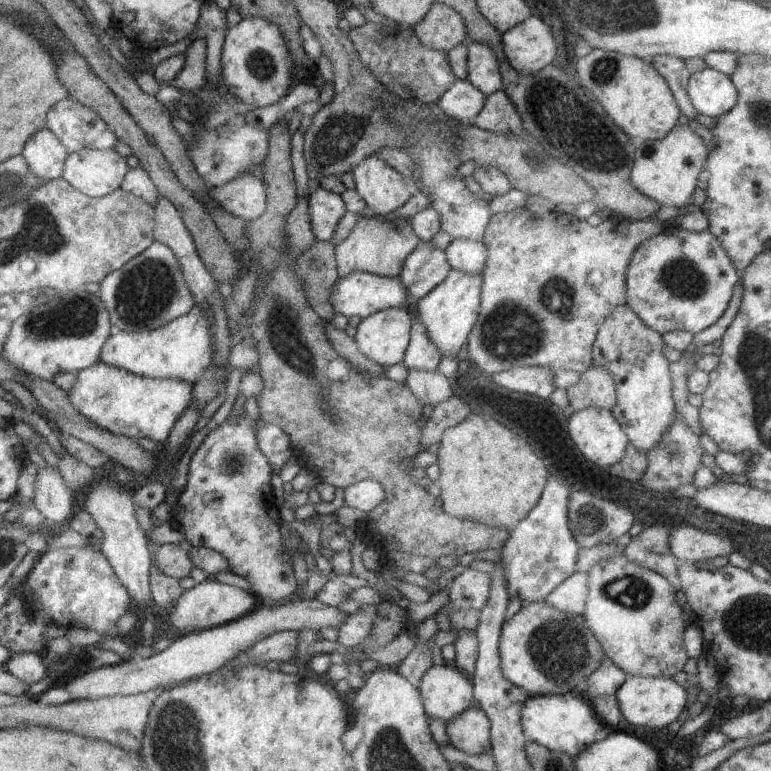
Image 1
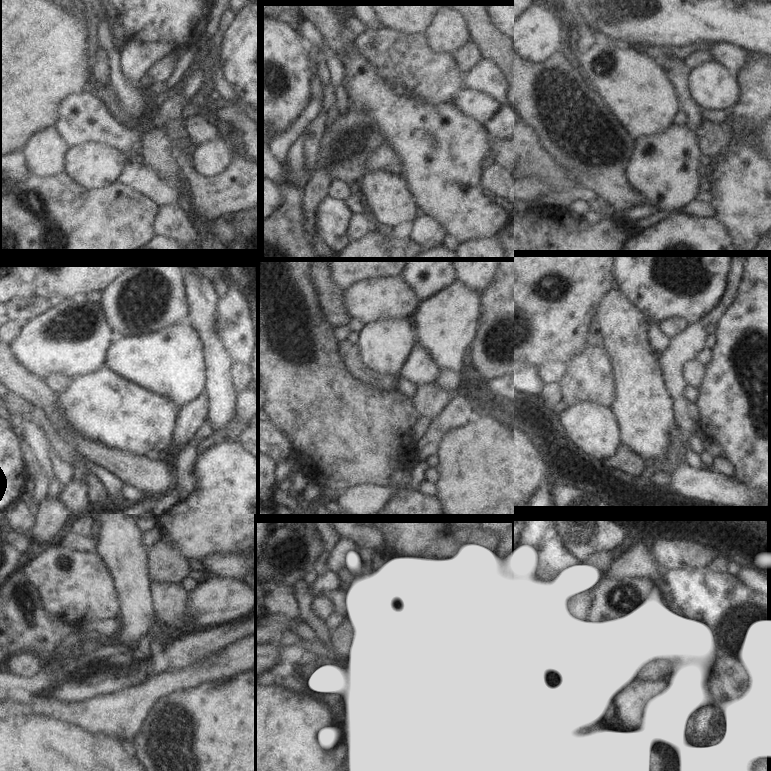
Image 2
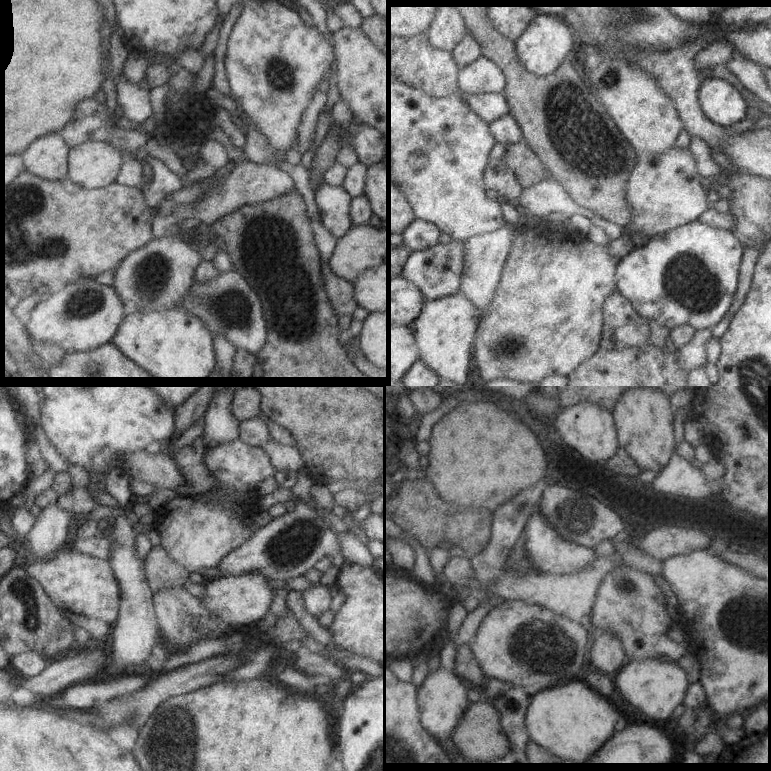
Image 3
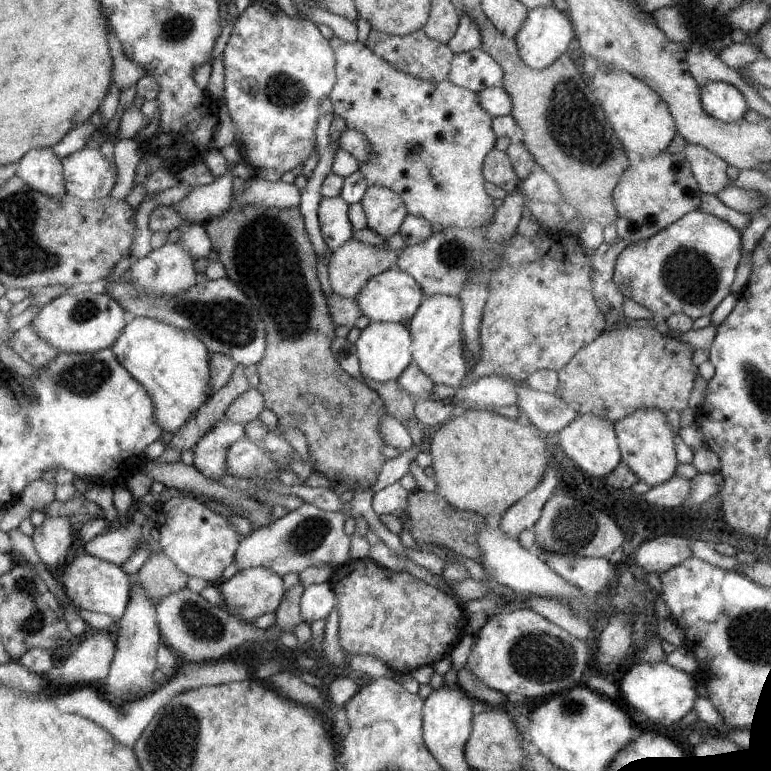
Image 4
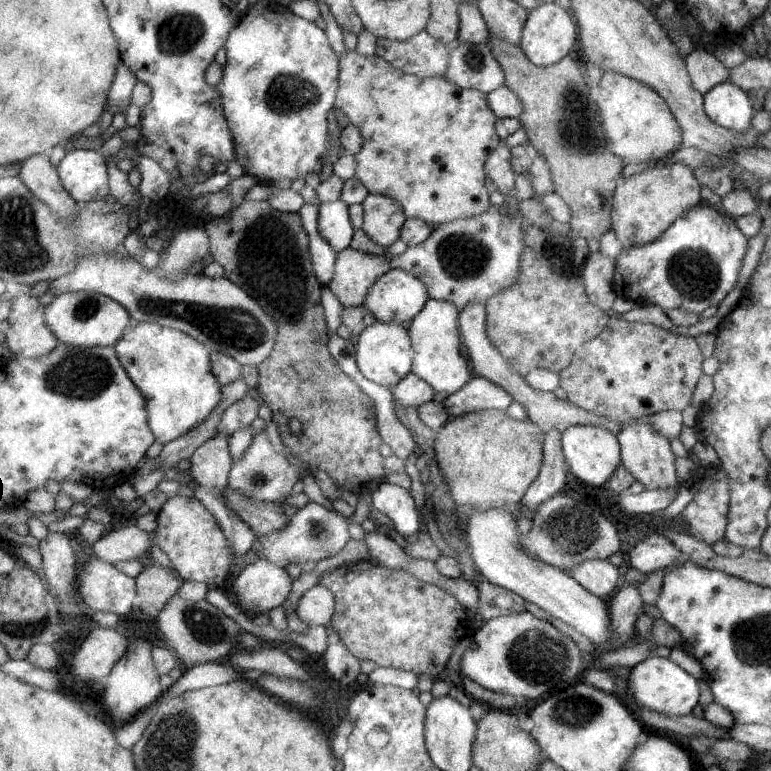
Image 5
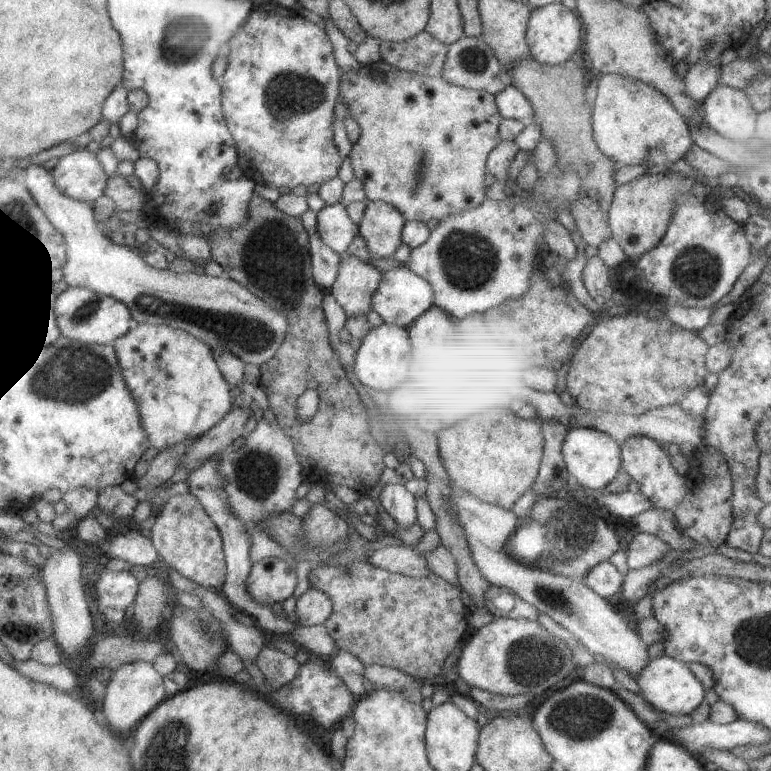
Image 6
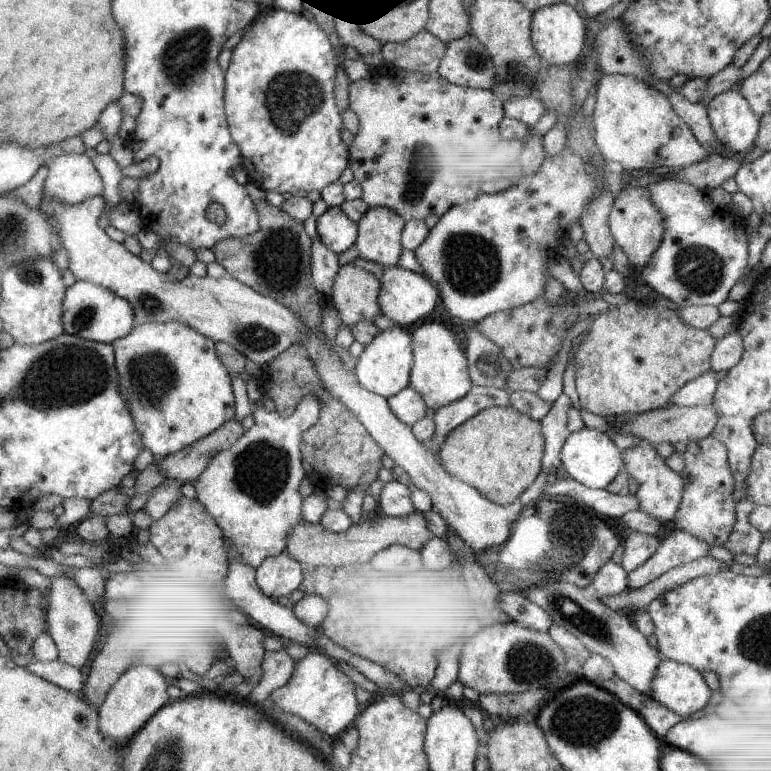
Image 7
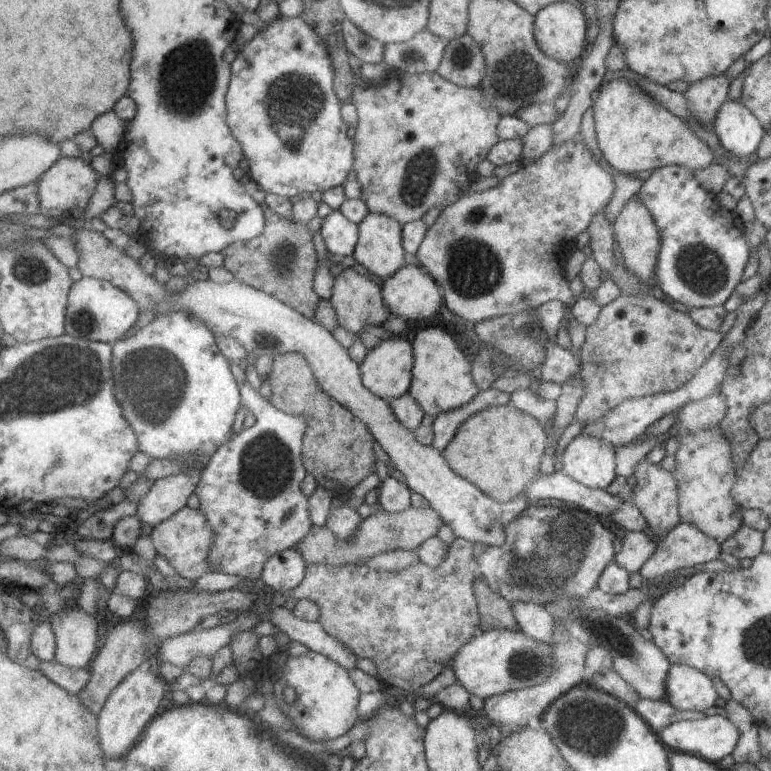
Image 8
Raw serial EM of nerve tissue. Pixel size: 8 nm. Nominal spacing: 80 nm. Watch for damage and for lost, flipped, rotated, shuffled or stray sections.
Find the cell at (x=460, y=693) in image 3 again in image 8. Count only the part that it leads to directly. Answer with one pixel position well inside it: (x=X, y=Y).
(x=451, y=750)

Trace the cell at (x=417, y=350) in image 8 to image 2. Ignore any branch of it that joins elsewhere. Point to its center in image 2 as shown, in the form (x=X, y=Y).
(x=446, y=324)

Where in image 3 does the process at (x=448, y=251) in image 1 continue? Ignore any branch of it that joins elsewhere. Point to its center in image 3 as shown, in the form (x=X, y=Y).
(x=484, y=255)

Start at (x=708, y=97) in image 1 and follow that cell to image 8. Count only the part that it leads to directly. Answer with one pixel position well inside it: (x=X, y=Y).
(x=737, y=129)

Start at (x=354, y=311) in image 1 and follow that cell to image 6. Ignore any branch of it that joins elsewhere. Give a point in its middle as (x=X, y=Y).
(x=404, y=296)

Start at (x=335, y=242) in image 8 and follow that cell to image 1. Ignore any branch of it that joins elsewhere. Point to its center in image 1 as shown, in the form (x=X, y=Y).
(x=327, y=209)

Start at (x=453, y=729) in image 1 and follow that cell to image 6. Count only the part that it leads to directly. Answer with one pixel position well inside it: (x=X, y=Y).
(x=509, y=748)

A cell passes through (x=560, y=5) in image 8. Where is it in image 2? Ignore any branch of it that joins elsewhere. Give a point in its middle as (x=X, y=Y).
(x=535, y=35)

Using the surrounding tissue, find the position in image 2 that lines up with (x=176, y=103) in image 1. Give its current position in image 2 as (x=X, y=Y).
(x=178, y=95)

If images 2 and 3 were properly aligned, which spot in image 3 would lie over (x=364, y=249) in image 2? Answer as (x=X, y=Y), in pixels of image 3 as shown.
(x=361, y=234)

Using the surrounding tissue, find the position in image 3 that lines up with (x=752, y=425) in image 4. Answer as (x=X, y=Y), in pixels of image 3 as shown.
(x=748, y=416)

